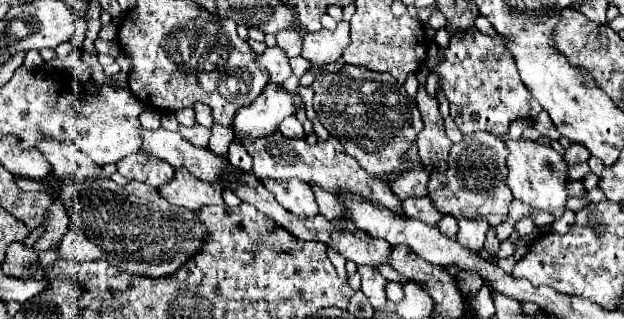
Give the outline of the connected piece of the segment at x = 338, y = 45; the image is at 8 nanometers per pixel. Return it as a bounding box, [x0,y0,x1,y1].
[301,21,349,65]

